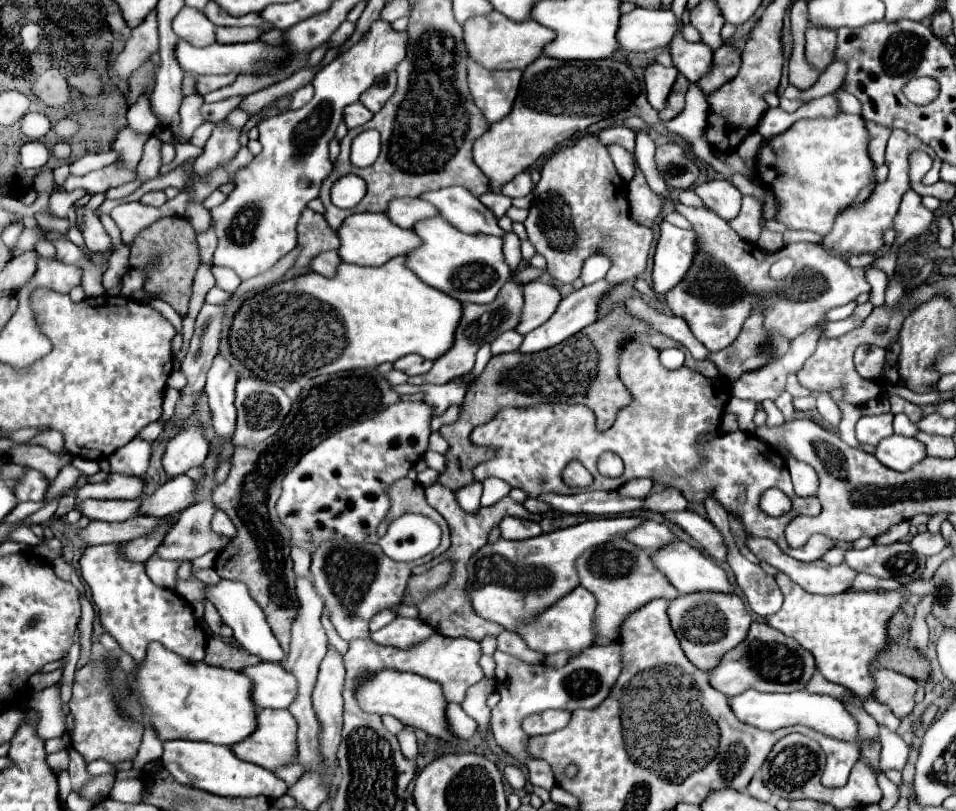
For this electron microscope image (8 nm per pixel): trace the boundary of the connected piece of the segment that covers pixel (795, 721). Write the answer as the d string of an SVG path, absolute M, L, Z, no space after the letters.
M806 689L794 691L794 693L760 693L760 691L746 691L744 695L736 695L730 699L732 709L736 717L748 725L760 727L760 729L780 729L780 727L790 727L790 725L804 725L810 727L826 737L838 739L838 741L848 741L858 745L858 723L856 719L844 709L844 705L830 697L830 695L818 695L810 693Z

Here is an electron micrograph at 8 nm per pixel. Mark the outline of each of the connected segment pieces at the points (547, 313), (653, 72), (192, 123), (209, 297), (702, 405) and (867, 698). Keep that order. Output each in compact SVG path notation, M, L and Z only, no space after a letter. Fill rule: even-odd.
M542 281L526 283L524 285L522 321L520 321L520 327L516 327L516 331L526 335L532 329L546 323L554 315L560 299L562 299L560 291L556 287L552 287L552 285L546 285Z
M660 63L648 65L648 69L644 73L648 101L658 113L666 109L666 99L668 99L668 95L672 91L676 75L678 75L678 71L674 67L664 67Z
M190 95L190 97L184 97L182 105L180 105L180 125L178 125L178 133L174 133L174 143L178 143L180 135L184 139L190 139L190 135L194 133L194 129L198 125L204 123L204 117L200 113L200 107L202 107L204 99L202 95Z
M213 287L206 295L206 303L219 305L225 302L229 297L229 293L217 287Z
M636 341L624 343L618 376L632 391L634 401L618 411L614 425L608 431L596 431L594 413L584 405L538 405L528 409L506 407L496 415L496 419L492 419L492 423L476 427L470 441L480 447L496 449L496 455L474 467L474 479L484 481L486 477L498 477L510 487L522 489L528 497L538 497L544 493L572 495L592 489L612 491L620 489L620 485L630 479L648 477L662 485L676 487L692 505L702 503L710 493L714 493L726 511L734 513L744 523L748 533L772 539L786 555L798 561L818 561L836 545L836 541L826 535L812 535L812 539L798 549L786 545L784 527L788 521L796 515L820 513L820 501L818 497L796 497L784 459L770 445L766 447L760 439L744 431L722 433L710 443L698 443L702 433L714 433L720 427L720 417L730 399L730 383L726 379L708 379L688 367L668 371L660 365L656 349ZM604 451L622 457L622 477L608 478L598 473L596 461ZM572 459L578 459L592 473L594 483L588 489L572 489L564 485L560 475ZM770 487L782 489L792 499L792 511L788 515L768 517L758 507L760 495ZM740 489L744 489L744 499L740 499Z
M780 573L776 581L784 593L784 605L776 615L768 617L766 621L774 629L796 639L802 647L812 651L820 673L828 681L850 689L856 697L864 701L866 711L878 723L896 731L900 719L892 713L888 705L880 703L874 697L876 681L872 677L872 667L876 663L876 657L888 649L888 623L894 617L894 613L898 613L900 607L906 603L906 593L904 591L864 591L864 593L844 591L838 595L812 595L784 573Z

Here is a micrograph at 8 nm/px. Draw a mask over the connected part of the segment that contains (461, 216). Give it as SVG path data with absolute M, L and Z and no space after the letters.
M464 187L430 191L428 195L422 195L422 199L428 199L432 205L436 205L440 215L464 233L496 237L504 235L504 231L496 223L494 213Z

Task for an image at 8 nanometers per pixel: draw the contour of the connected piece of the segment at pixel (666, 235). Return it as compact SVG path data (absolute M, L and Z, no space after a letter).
M666 221L660 223L660 239L654 255L654 291L664 295L676 287L692 267L698 253L698 235Z

